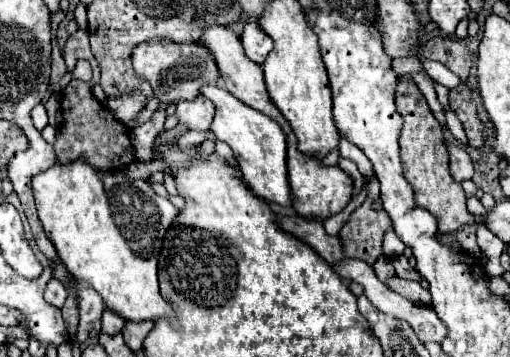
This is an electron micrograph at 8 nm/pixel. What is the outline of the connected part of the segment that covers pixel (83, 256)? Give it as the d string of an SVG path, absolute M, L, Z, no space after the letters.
M80 158L70 164L54 164L46 172L36 174L32 178L32 192L44 232L56 246L66 270L76 280L90 282L108 310L116 310L116 314L132 322L158 318L174 320L174 310L158 290L158 254L162 238L178 212L168 198L158 196L146 180L132 180L120 172L102 172Z

